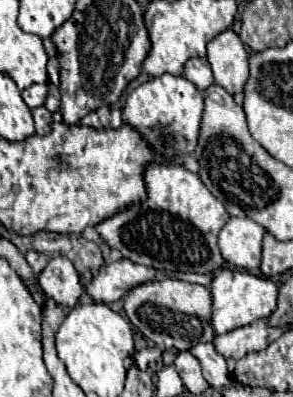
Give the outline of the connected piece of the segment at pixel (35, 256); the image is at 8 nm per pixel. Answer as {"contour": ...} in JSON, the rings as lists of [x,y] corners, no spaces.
{"contour":[[[28,250],[28,252],[26,252],[26,260],[28,260],[28,264],[32,266],[32,270],[34,270],[36,274],[40,274],[42,268],[46,266],[46,262],[48,262],[48,256],[42,254],[42,252],[36,252],[36,250]]]}

